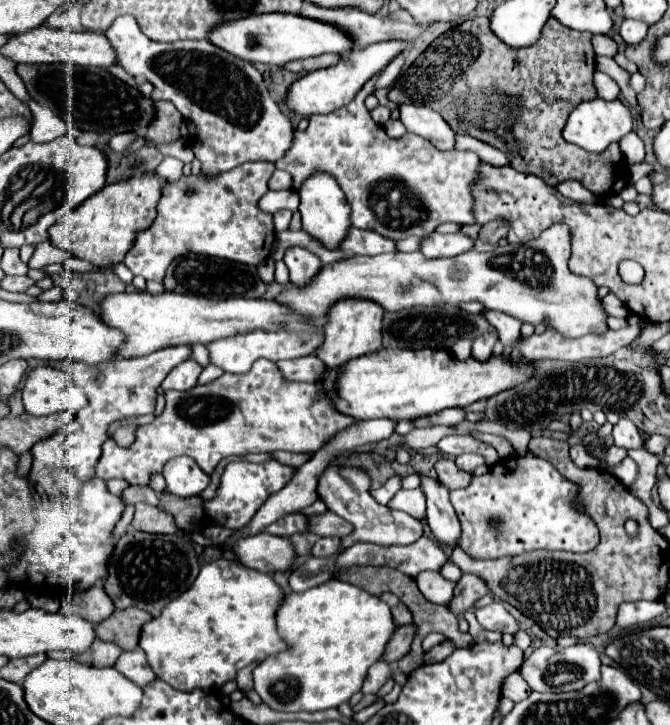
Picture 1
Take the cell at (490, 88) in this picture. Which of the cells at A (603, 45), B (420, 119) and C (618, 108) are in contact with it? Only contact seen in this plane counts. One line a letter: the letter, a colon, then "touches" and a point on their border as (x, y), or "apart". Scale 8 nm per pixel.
A: touches (592, 46)
B: touches (432, 110)
C: touches (576, 143)

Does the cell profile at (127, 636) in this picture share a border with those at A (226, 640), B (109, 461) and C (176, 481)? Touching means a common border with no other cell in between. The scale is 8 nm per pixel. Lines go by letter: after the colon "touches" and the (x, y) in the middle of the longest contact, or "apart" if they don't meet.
A: touches (140, 630)
B: apart
C: apart

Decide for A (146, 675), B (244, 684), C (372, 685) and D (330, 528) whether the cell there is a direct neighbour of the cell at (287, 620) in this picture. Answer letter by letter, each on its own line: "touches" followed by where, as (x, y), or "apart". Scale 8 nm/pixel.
A: apart
B: touches (252, 677)
C: touches (367, 673)
D: apart

